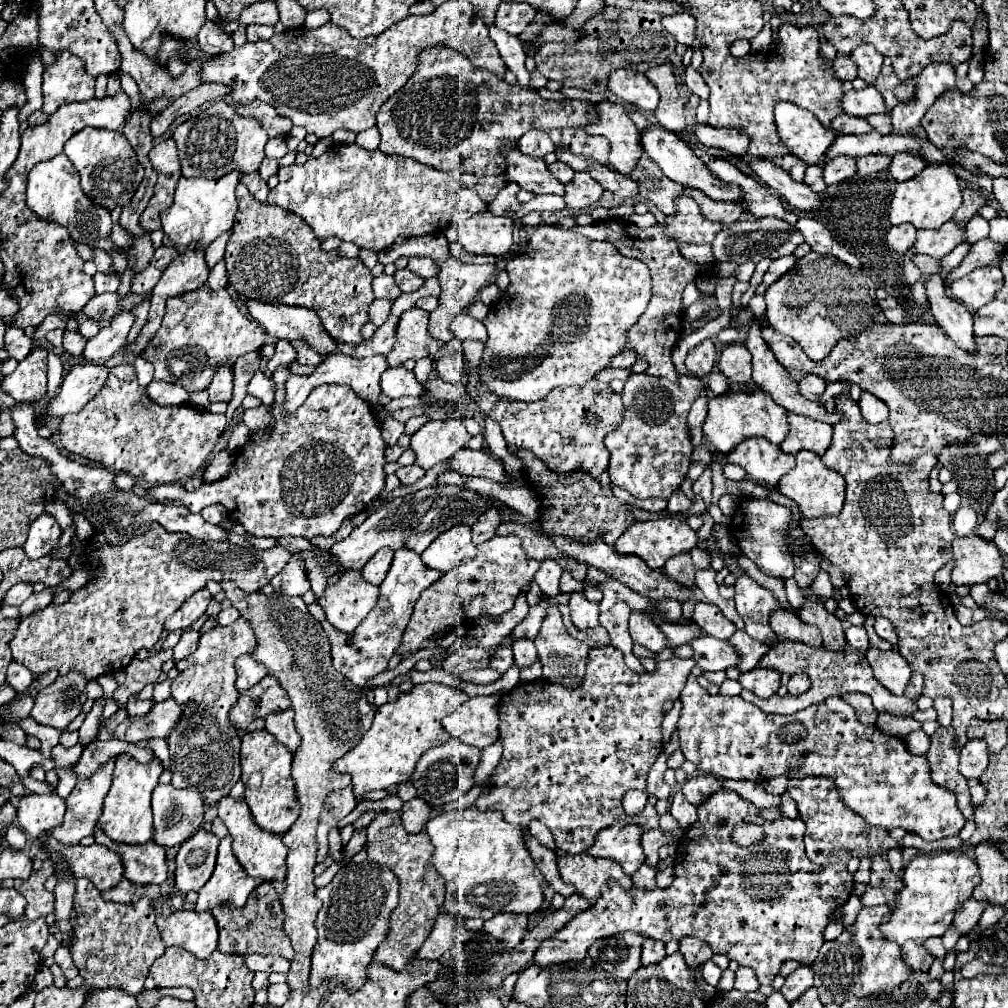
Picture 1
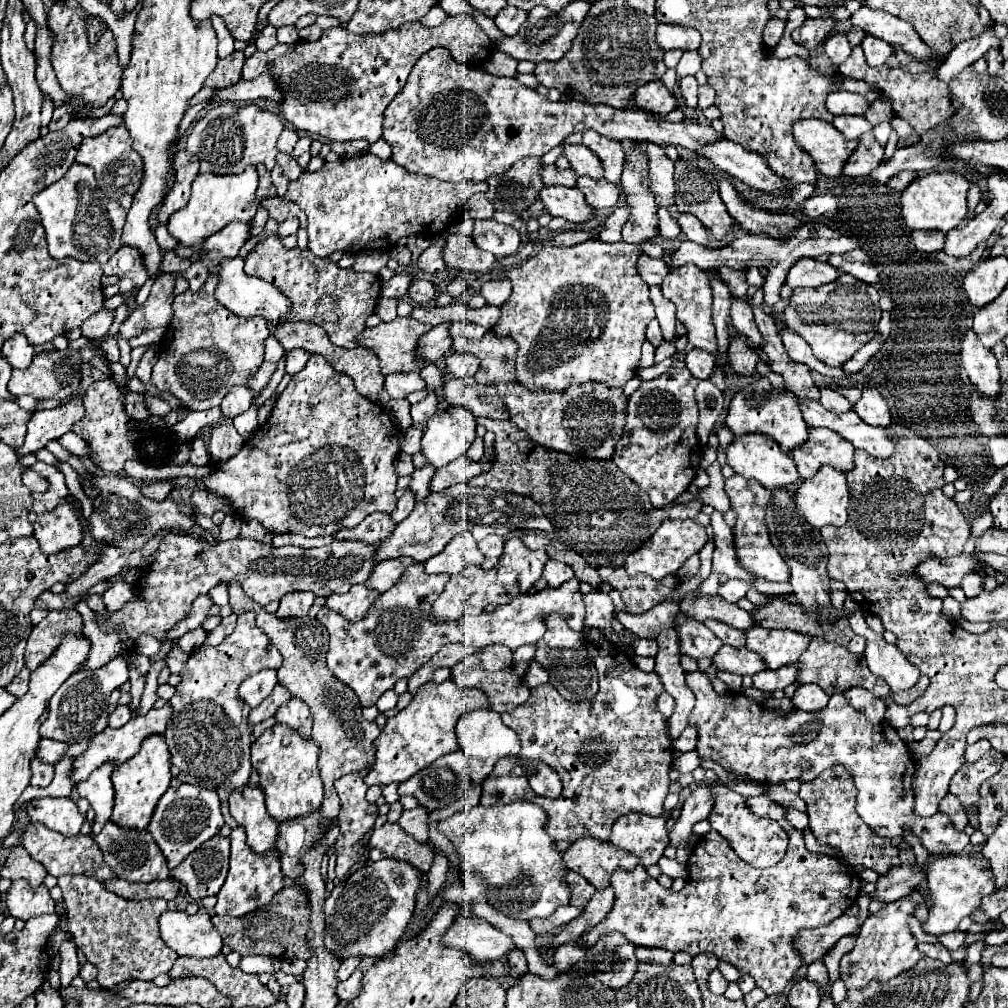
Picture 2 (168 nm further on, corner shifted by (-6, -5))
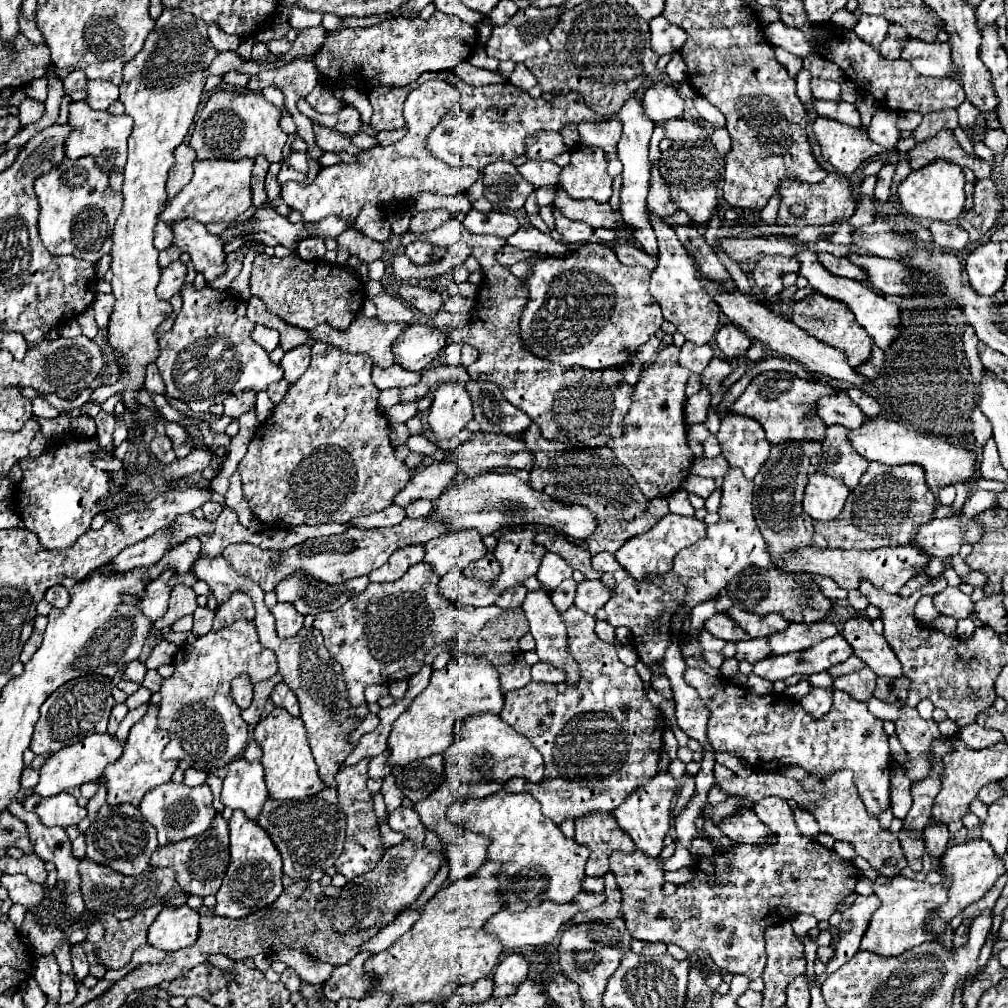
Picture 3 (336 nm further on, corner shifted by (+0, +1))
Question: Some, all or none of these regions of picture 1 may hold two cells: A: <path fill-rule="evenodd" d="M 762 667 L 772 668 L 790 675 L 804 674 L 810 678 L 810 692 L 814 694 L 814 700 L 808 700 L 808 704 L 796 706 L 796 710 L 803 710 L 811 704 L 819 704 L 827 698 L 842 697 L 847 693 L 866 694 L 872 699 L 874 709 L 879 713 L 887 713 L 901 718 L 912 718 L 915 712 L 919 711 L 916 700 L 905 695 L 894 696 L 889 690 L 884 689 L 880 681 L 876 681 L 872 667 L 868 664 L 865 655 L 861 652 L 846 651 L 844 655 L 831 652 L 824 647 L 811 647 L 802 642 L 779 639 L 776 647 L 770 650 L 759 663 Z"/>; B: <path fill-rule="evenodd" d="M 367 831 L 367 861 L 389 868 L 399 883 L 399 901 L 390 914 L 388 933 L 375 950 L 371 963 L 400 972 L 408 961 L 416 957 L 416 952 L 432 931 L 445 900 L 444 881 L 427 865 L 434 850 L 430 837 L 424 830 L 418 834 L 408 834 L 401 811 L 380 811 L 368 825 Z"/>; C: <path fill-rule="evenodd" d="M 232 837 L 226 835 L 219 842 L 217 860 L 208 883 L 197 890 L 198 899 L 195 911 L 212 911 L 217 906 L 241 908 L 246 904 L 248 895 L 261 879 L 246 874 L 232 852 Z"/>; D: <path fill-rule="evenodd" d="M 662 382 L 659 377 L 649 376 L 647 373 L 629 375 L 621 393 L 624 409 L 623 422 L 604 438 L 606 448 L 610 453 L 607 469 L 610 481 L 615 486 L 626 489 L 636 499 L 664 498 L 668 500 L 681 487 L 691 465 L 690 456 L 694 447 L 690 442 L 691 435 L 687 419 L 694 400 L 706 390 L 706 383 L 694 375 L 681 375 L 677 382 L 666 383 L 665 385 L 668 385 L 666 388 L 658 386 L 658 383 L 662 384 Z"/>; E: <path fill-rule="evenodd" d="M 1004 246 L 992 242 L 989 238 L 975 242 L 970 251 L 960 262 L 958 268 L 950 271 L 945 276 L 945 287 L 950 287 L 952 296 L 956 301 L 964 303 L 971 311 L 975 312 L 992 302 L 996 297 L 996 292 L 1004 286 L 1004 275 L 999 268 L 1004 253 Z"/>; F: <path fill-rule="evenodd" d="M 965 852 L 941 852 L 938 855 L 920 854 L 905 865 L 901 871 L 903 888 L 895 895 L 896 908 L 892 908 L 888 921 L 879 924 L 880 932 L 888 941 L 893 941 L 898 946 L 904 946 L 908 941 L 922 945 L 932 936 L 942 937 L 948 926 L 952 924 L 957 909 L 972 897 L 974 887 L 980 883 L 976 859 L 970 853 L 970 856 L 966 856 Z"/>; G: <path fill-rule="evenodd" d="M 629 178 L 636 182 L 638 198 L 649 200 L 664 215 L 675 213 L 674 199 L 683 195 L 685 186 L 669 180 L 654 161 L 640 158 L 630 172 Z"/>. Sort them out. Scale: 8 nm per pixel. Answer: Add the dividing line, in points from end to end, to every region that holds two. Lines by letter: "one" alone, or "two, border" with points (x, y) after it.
A: one
B: one
C: one
D: one
E: two, border (998, 267), (995, 265), (976, 267), (967, 274), (957, 277), (949, 286)
F: one
G: one

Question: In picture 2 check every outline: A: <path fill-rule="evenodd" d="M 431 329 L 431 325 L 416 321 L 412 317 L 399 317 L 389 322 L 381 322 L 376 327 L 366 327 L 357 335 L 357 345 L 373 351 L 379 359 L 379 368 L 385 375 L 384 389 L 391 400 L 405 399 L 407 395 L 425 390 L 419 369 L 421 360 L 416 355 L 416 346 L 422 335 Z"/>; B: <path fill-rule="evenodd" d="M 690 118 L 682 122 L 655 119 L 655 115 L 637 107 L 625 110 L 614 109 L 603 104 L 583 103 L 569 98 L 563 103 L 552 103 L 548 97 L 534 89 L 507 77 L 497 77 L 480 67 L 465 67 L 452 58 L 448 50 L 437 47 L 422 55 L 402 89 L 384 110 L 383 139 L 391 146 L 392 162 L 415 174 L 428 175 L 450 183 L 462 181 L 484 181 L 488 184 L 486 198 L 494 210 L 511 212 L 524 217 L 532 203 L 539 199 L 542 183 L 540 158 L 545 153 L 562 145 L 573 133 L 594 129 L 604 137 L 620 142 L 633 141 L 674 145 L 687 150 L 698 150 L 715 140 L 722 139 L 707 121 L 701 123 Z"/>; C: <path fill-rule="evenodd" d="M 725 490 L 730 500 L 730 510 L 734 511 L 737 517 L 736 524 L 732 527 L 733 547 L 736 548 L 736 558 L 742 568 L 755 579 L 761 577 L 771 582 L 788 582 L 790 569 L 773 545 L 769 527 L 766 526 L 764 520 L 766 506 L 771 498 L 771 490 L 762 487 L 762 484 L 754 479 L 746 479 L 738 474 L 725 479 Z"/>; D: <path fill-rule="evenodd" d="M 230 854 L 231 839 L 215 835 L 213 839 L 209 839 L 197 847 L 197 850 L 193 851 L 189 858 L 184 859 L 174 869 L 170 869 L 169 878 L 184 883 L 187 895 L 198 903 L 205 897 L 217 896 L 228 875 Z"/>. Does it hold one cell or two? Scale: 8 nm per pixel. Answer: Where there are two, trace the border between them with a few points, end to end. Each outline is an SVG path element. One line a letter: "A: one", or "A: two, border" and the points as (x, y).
A: two, border (418, 371), (393, 372), (385, 376)
B: two, border (539, 159), (536, 156), (520, 158), (508, 170), (499, 174), (493, 174), (487, 181)
C: one
D: one

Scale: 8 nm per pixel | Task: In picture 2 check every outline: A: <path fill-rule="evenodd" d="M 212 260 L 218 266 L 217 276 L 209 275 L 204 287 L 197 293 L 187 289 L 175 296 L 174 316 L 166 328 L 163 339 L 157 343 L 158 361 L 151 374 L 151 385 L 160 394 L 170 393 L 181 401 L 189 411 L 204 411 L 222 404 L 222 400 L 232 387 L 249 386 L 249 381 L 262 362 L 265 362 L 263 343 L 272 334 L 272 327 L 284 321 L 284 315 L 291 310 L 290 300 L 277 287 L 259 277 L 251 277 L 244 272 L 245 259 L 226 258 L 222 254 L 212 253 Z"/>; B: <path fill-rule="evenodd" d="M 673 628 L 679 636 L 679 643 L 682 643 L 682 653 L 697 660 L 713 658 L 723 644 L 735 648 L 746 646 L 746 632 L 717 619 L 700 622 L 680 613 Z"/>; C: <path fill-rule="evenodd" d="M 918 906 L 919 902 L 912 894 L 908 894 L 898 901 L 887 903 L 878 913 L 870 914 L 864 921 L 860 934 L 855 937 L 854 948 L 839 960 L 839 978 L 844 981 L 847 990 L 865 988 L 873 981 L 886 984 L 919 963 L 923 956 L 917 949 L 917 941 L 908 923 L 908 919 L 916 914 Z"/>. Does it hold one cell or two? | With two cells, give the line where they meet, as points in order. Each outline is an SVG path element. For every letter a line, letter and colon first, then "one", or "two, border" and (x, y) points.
A: two, border (217, 276), (214, 296), (223, 305), (235, 314), (243, 317), (262, 317), (271, 325)
B: two, border (703, 622), (712, 633), (723, 643)
C: one

